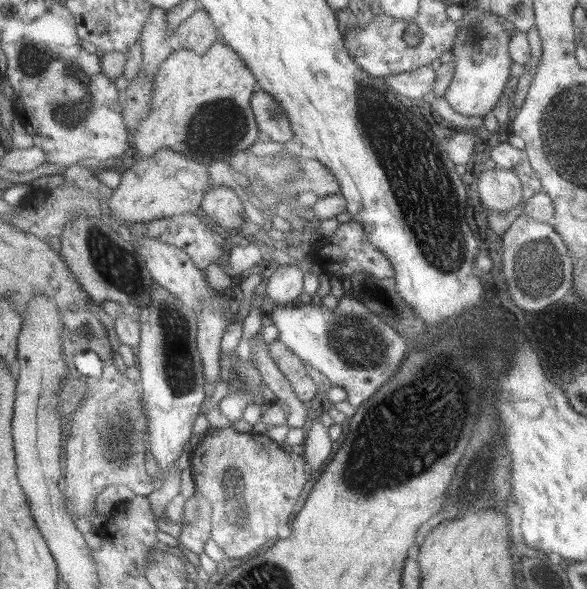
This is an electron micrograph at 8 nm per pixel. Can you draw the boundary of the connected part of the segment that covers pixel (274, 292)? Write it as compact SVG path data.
M280 265L273 271L266 294L274 305L289 305L305 292L305 272L296 265Z

